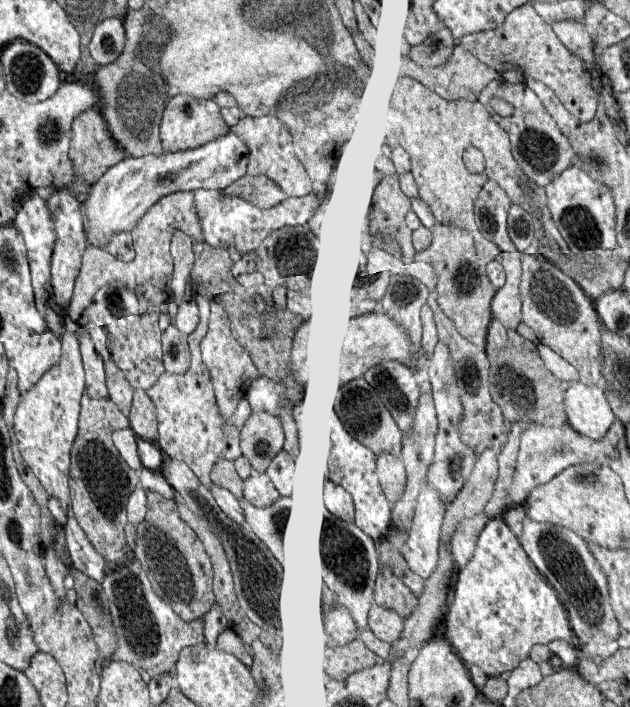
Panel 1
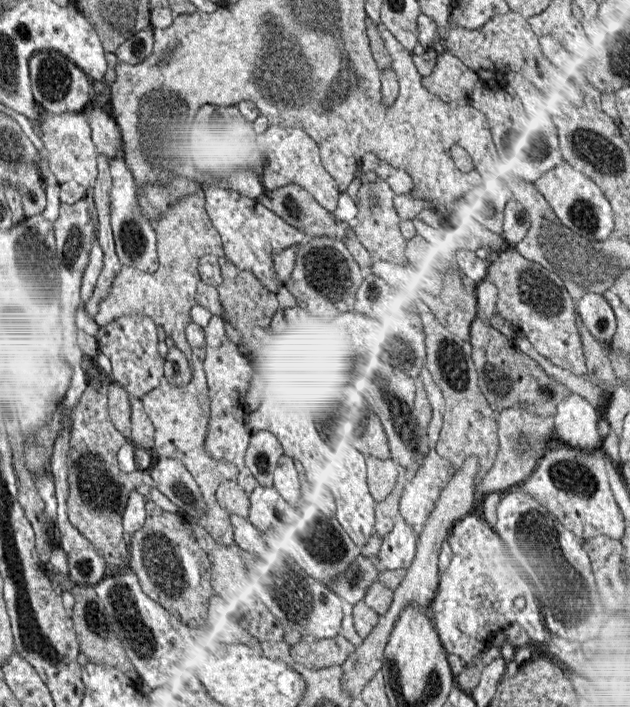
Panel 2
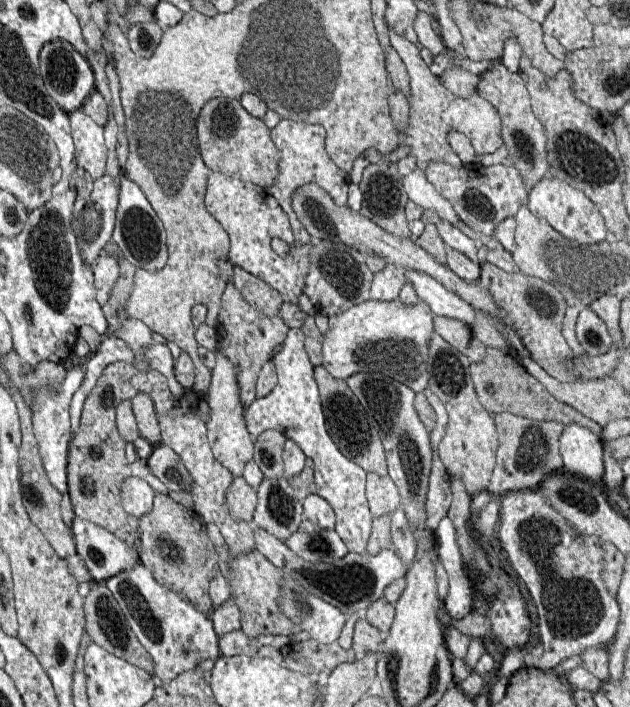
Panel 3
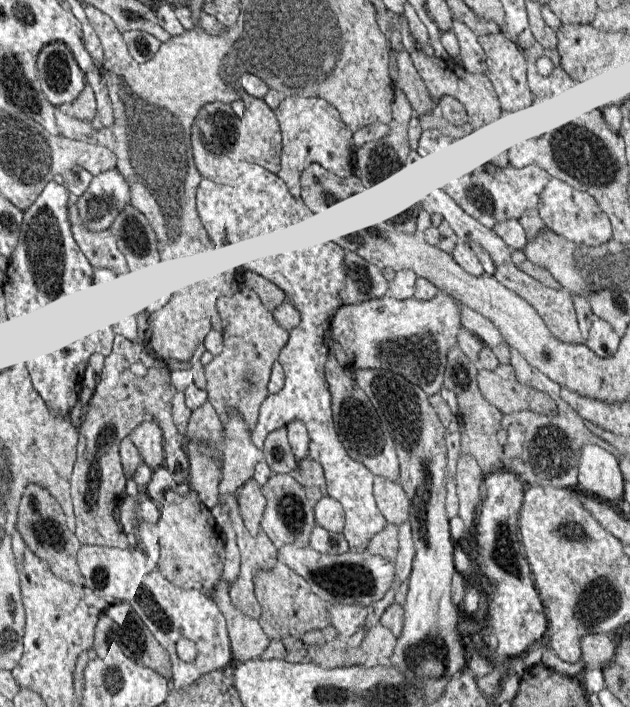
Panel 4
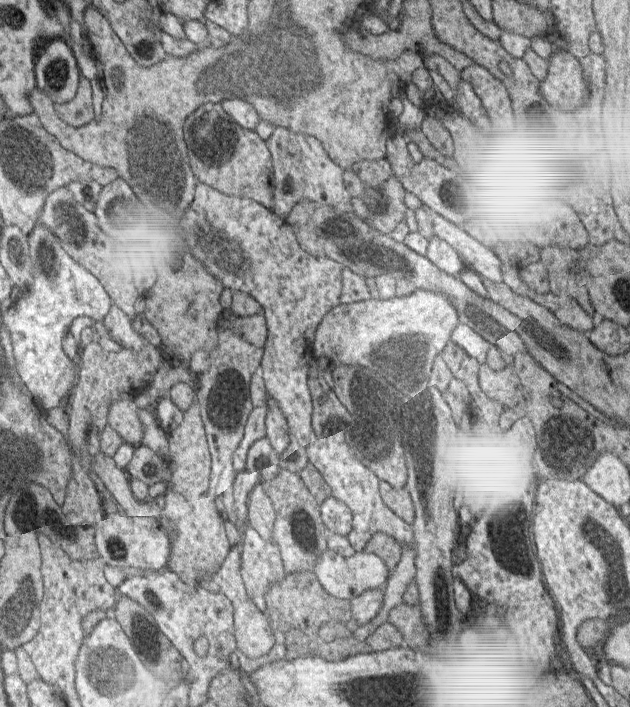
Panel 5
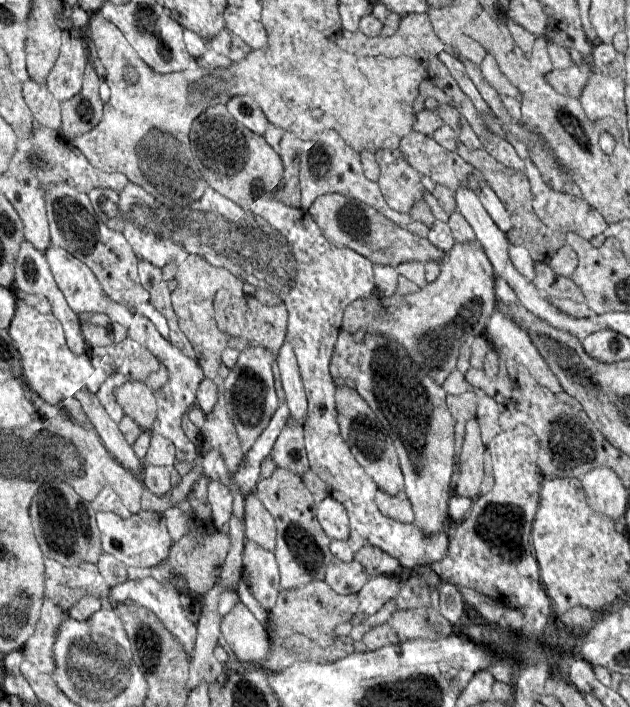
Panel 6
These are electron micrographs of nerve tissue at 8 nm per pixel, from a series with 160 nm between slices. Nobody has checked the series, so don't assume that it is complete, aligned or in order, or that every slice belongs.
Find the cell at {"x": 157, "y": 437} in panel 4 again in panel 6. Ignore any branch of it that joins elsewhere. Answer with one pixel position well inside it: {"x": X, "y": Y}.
{"x": 135, "y": 398}

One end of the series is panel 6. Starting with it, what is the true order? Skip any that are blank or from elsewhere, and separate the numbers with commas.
6, 5, 4, 3, 2, 1

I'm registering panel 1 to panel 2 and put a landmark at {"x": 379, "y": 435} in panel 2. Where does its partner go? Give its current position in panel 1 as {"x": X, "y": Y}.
{"x": 392, "y": 442}

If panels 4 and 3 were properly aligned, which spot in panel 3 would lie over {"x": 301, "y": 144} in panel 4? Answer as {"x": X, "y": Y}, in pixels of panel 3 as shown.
{"x": 302, "y": 168}

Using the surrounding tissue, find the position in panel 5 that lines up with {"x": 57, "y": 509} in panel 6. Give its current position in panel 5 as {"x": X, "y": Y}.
{"x": 37, "y": 521}

